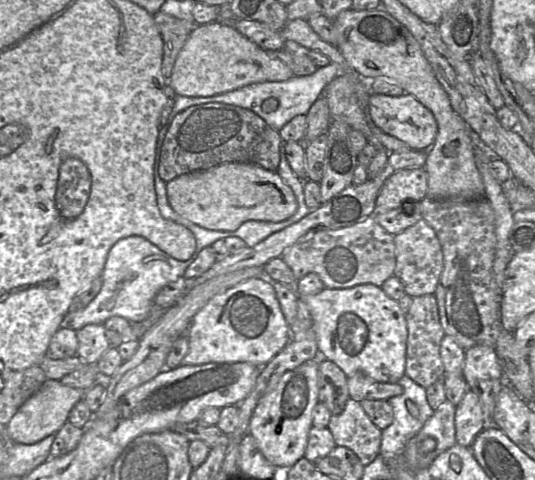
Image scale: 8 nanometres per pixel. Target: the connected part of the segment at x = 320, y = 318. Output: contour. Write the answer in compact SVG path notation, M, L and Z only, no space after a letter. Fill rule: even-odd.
M362 284L346 289L324 288L314 295L298 295L309 309L313 320L319 358L335 363L348 377L362 372L370 379L382 383L398 383L405 375L407 321L398 301L390 298L381 287L373 284Z

